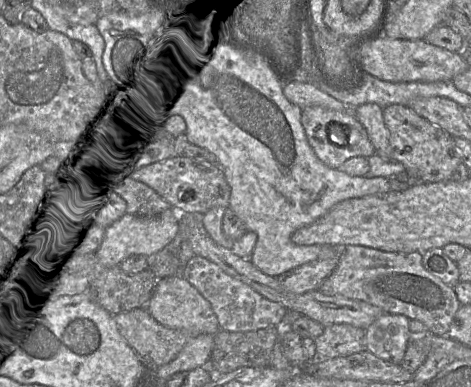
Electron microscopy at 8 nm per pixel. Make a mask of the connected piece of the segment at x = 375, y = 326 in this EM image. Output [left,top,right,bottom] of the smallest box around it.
[365,312,411,364]

